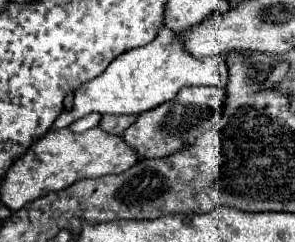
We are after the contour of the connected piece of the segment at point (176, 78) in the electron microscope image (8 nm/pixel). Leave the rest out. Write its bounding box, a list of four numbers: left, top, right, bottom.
[54,25,228,129]

